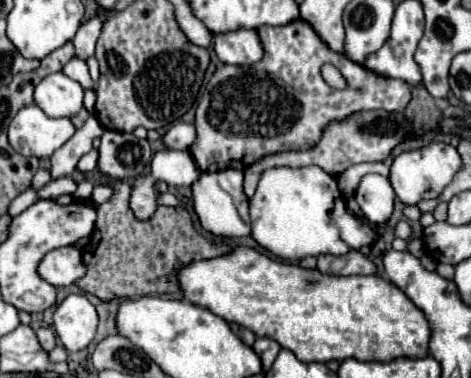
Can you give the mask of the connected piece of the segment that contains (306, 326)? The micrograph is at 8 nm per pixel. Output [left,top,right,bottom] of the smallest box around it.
[178,246,430,362]

